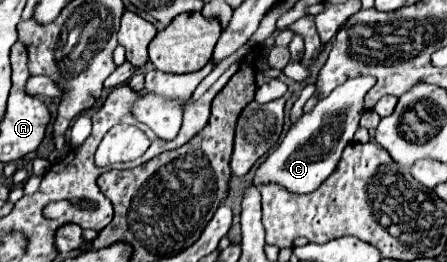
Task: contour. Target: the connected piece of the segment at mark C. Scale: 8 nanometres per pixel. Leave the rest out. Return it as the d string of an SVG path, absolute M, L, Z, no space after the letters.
M360 76L346 80L332 94L320 100L308 114L302 114L298 122L280 142L278 150L268 154L268 158L258 166L254 176L254 186L280 184L292 194L310 194L338 168L344 148L352 142L358 122L364 114L364 96L376 84L374 76Z

